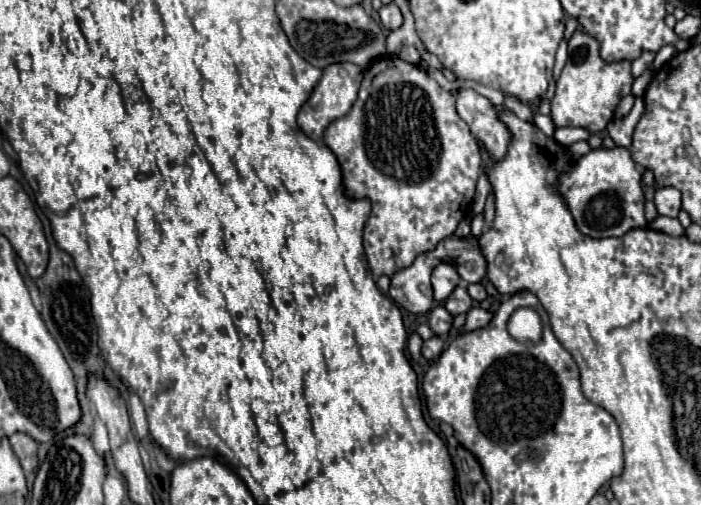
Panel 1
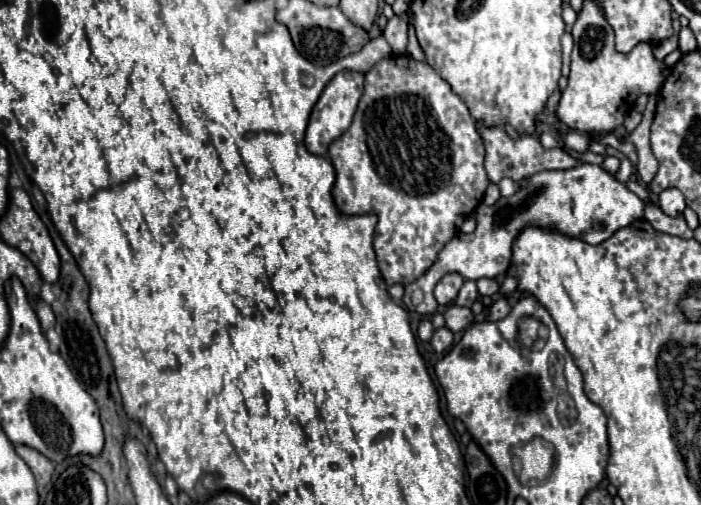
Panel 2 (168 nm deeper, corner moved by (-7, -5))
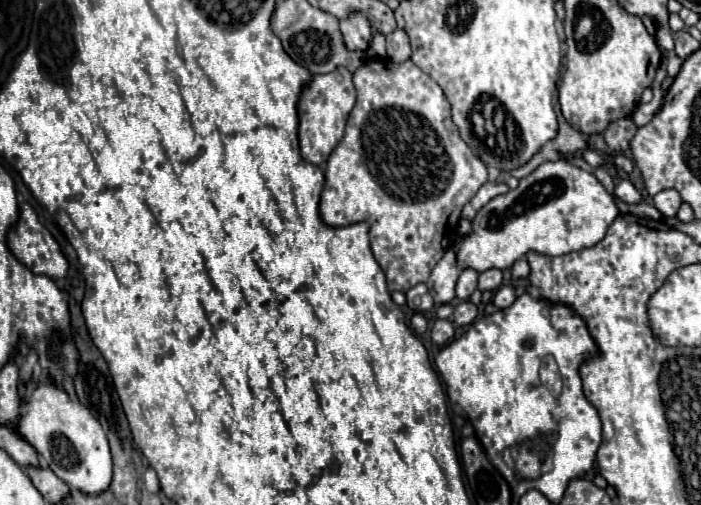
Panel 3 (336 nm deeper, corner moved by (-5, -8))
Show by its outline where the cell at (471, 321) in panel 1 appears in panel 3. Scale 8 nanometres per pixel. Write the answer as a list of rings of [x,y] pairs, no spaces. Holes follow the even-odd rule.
[[[504,285],[504,287],[500,287],[500,289],[496,291],[496,295],[494,295],[494,305],[496,305],[496,309],[508,309],[508,307],[514,303],[514,299],[516,299],[514,287]]]

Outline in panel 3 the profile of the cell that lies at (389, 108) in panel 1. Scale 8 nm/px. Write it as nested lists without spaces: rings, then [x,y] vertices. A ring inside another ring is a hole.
[[[366,59],[354,71],[354,85],[356,85],[356,91],[358,91],[358,101],[356,101],[354,109],[350,111],[348,125],[346,125],[342,141],[336,145],[336,149],[330,153],[330,157],[326,161],[326,185],[324,185],[322,199],[320,199],[320,215],[322,215],[324,223],[332,225],[332,227],[352,225],[352,223],[358,223],[358,221],[368,221],[370,223],[370,247],[372,247],[374,259],[378,261],[378,265],[382,267],[382,271],[386,275],[388,289],[404,293],[404,291],[412,289],[418,283],[426,283],[430,273],[432,273],[432,269],[434,269],[434,265],[444,257],[446,249],[452,247],[462,207],[488,181],[488,169],[472,153],[472,149],[462,141],[462,137],[458,133],[458,127],[454,125],[454,121],[450,117],[450,103],[446,101],[440,85],[434,79],[430,79],[424,71],[420,71],[410,59],[404,61],[404,63],[398,63],[398,65],[394,65],[394,61],[390,61],[390,59]]]

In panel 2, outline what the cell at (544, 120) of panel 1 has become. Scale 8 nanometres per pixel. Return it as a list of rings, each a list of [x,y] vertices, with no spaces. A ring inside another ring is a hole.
[[[570,132],[570,134],[564,138],[564,142],[566,142],[566,146],[568,146],[570,150],[576,150],[576,152],[586,152],[586,150],[588,150],[588,144],[590,144],[588,136],[584,136],[584,134],[580,134],[580,132]]]

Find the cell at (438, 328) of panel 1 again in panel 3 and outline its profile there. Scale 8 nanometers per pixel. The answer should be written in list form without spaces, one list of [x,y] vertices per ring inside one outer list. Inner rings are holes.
[[[462,301],[462,303],[458,303],[458,305],[454,307],[454,313],[452,313],[452,323],[454,323],[456,327],[470,325],[470,323],[474,321],[476,313],[478,313],[476,305],[472,305],[470,301]]]

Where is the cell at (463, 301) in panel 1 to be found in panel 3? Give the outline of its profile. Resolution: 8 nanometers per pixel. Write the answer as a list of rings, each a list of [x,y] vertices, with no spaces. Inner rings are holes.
[[[464,269],[458,277],[458,285],[456,285],[456,297],[462,301],[468,301],[470,295],[476,291],[476,283],[478,283],[478,273],[472,269]]]

